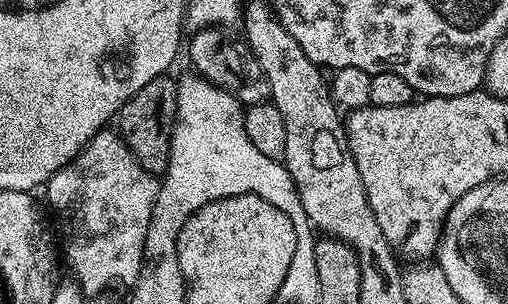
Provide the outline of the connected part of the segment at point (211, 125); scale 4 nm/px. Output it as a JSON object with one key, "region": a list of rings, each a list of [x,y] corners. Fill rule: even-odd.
{"region":[[[188,72],[177,83],[177,119],[173,125],[173,135],[169,145],[169,163],[157,187],[157,199],[151,216],[151,224],[147,228],[147,236],[165,236],[165,262],[169,258],[169,248],[177,250],[177,237],[185,221],[213,201],[220,198],[239,196],[240,194],[260,194],[267,201],[273,202],[275,208],[287,214],[294,226],[301,226],[303,204],[297,195],[295,184],[286,172],[284,165],[276,158],[263,156],[255,144],[251,144],[251,136],[247,136],[245,127],[245,110],[236,94],[213,86],[196,72]]]}

